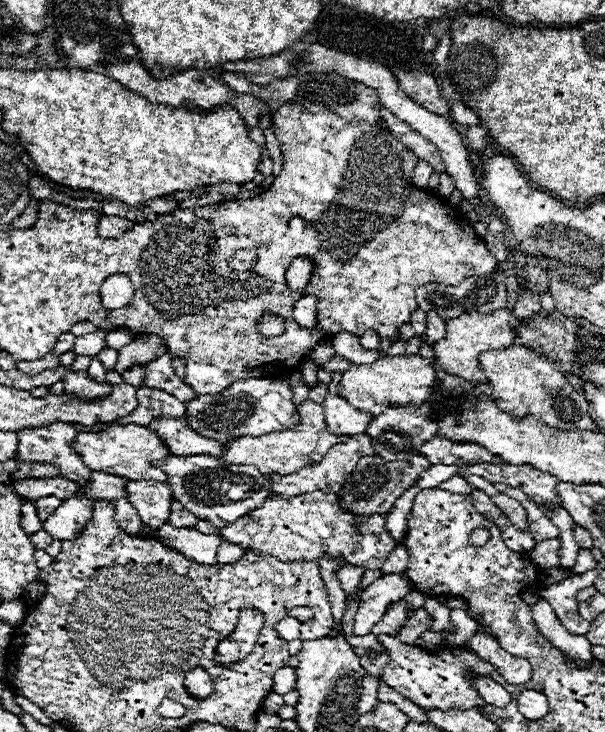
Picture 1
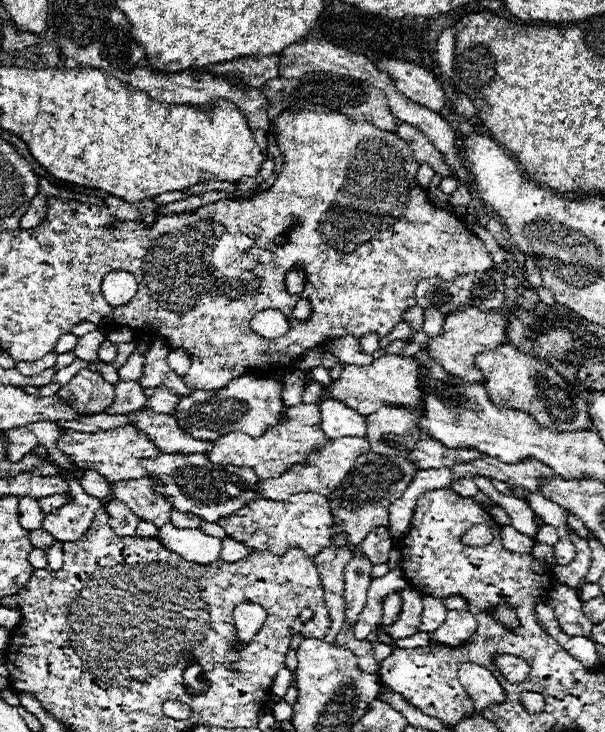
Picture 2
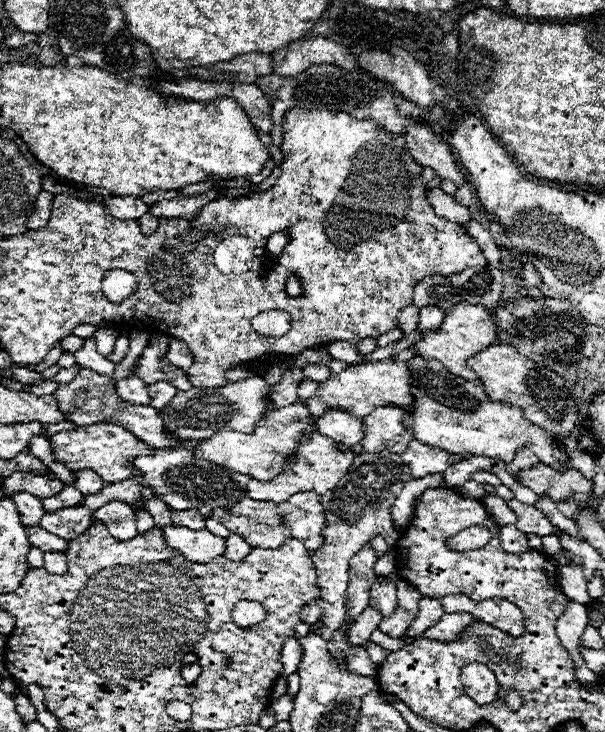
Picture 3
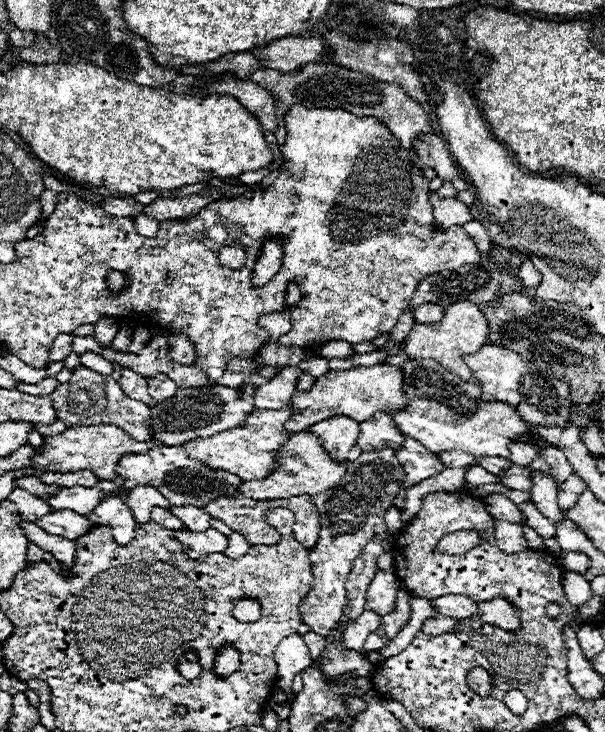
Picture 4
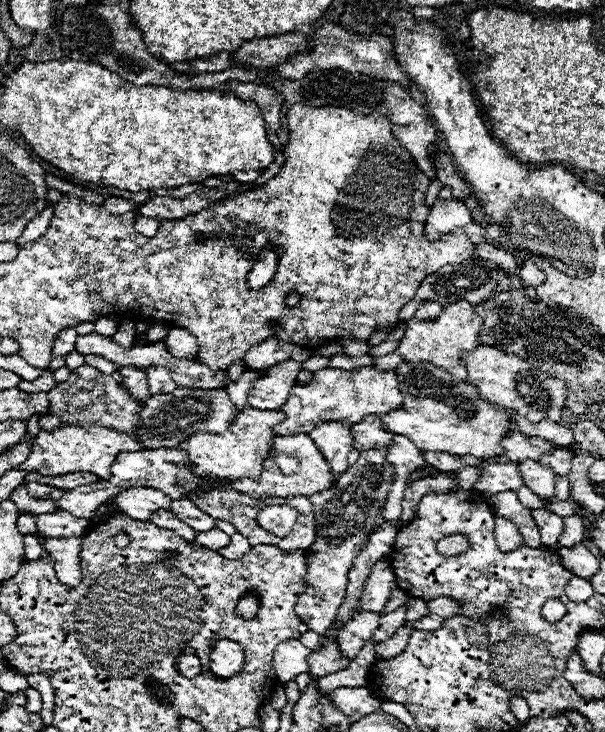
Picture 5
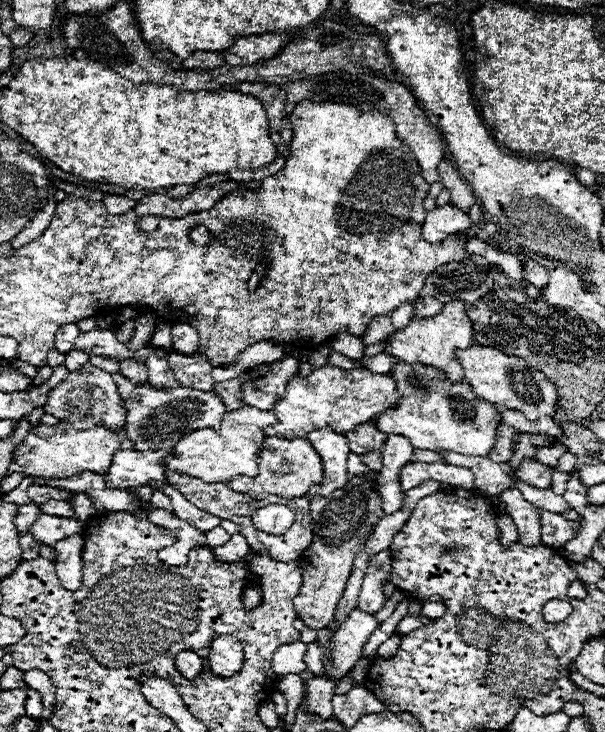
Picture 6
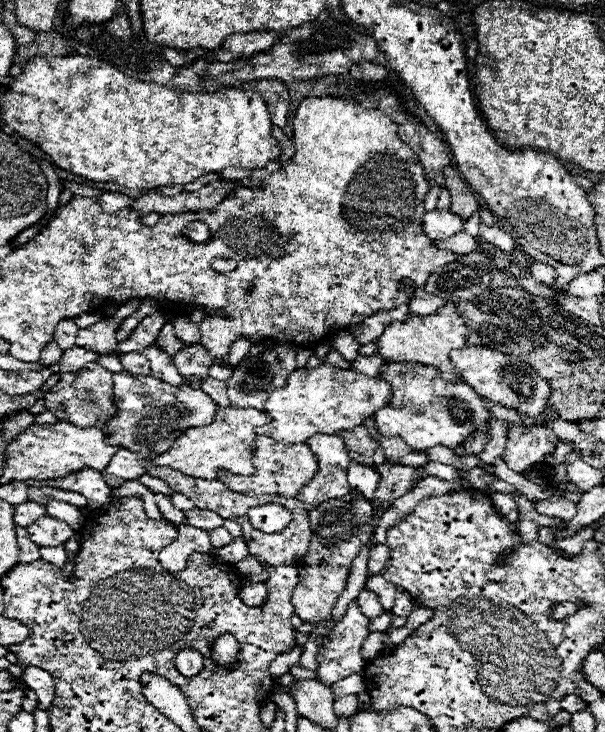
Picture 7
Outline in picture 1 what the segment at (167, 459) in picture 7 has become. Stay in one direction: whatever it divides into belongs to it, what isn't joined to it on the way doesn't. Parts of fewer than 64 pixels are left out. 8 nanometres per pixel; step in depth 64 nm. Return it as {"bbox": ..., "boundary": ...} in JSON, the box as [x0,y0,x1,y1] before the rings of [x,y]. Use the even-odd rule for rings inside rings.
{"bbox":[218,402,348,476],"boundary":[[[304,402],[296,408],[298,416],[300,416],[300,424],[296,424],[290,430],[282,430],[282,432],[270,432],[258,438],[252,436],[238,436],[230,442],[224,444],[224,454],[218,456],[224,464],[252,464],[256,466],[264,476],[270,474],[288,474],[288,472],[296,472],[302,466],[308,466],[312,462],[318,462],[326,456],[328,448],[332,448],[332,444],[336,442],[344,442],[348,440],[348,436],[332,436],[326,430],[324,424],[324,412],[322,412],[322,404],[314,404],[314,402]]]}

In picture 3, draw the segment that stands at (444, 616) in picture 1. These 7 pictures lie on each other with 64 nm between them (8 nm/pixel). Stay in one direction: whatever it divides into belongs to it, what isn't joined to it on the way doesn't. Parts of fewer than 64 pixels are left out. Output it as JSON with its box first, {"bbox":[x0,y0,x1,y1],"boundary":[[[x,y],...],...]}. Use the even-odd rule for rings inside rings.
{"bbox":[402,598,444,640],"boundary":[[[422,598],[422,600],[418,602],[418,614],[416,614],[414,622],[410,624],[410,628],[406,630],[406,634],[402,636],[402,640],[406,640],[406,638],[414,638],[414,636],[422,634],[426,628],[434,626],[434,624],[440,620],[442,614],[444,614],[444,610],[442,610],[440,600]]]}

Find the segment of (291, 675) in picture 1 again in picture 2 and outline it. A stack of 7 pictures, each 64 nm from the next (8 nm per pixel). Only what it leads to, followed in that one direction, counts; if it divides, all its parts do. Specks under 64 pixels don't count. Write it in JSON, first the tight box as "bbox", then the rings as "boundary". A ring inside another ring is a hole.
{"bbox":[272,668,292,698],"boundary":[[[282,668],[282,670],[274,676],[274,682],[272,682],[272,696],[284,698],[286,690],[290,688],[290,682],[292,682],[292,672],[290,672],[288,668]]]}

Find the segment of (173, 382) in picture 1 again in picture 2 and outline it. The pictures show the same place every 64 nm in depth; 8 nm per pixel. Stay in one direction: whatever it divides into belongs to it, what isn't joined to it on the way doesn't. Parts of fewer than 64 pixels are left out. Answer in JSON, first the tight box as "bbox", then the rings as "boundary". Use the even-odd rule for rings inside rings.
{"bbox":[140,337,191,396],"boundary":[[[153,337],[151,348],[144,354],[144,368],[142,368],[140,384],[144,384],[144,388],[154,388],[156,384],[168,384],[168,388],[172,388],[172,392],[176,392],[177,396],[188,395],[191,390],[184,384],[184,378],[180,378],[168,366],[169,351],[169,345],[163,337]]]}

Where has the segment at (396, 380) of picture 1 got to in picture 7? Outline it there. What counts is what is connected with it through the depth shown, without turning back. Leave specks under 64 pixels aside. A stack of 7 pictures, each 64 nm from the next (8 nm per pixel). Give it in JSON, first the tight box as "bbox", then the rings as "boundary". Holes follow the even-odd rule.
{"bbox":[256,364,390,444],"boundary":[[[322,364],[318,368],[298,368],[288,376],[284,388],[276,388],[266,400],[266,414],[272,416],[272,422],[256,428],[256,434],[270,436],[284,444],[294,444],[306,440],[314,434],[334,434],[360,426],[372,412],[384,408],[390,400],[390,384],[380,378],[360,376],[352,370],[334,368]]]}

